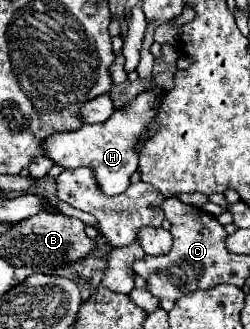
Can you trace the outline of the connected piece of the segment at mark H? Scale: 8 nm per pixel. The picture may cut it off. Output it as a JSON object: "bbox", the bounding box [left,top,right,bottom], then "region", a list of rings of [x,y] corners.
{"bbox":[44,89,160,197],"region":[[[158,89],[144,91],[136,99],[126,103],[124,109],[116,109],[114,115],[102,125],[82,125],[72,133],[56,133],[54,137],[48,137],[48,141],[44,141],[44,157],[48,157],[54,165],[60,165],[64,169],[76,169],[76,167],[94,169],[100,189],[110,197],[118,195],[128,189],[130,175],[138,167],[138,153],[136,153],[136,149],[140,147],[138,137],[156,129],[154,117],[158,103],[160,103]]]}

